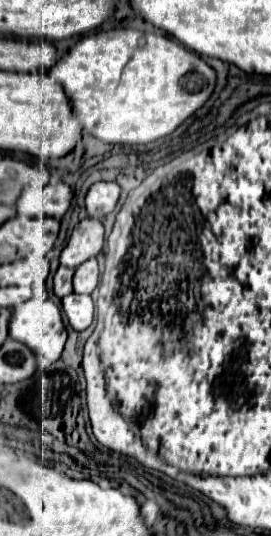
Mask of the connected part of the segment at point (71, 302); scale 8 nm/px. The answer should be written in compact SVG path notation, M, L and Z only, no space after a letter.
M70 293L62 299L62 309L72 325L72 329L76 331L84 331L92 325L94 321L94 301L90 295L78 295L78 293Z

